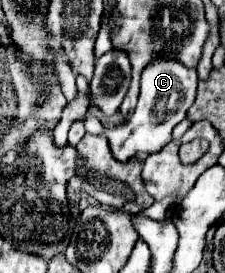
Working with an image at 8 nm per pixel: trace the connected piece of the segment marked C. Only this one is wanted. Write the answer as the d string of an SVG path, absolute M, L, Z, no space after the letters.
M154 59L142 71L140 79L140 99L136 111L130 119L114 129L106 129L112 155L118 161L126 161L136 155L150 155L160 151L168 141L172 129L186 117L186 111L192 107L196 97L198 73L194 67L186 67L182 61L174 59Z

